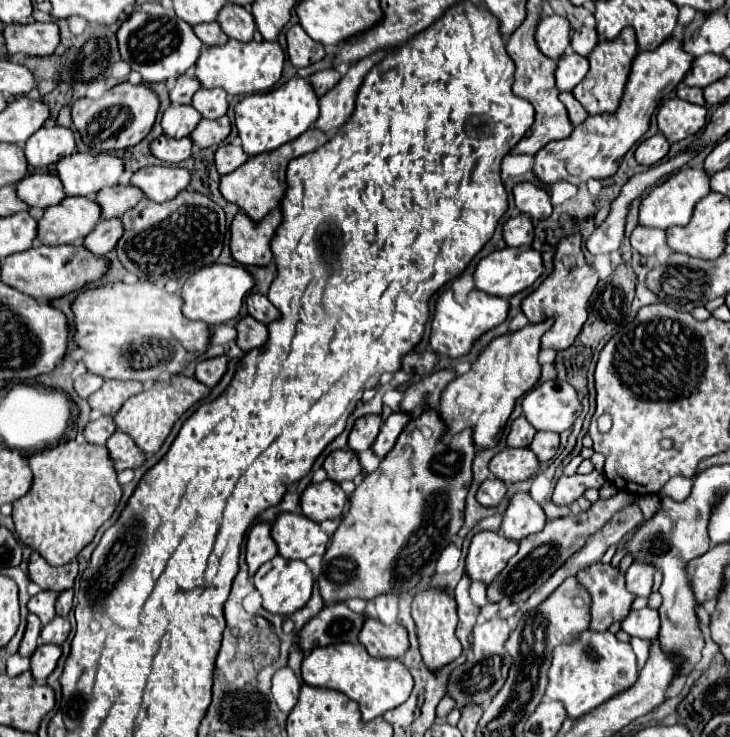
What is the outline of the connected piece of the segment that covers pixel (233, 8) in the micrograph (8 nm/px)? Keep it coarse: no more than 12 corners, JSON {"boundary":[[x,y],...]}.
{"boundary":[[227,3],[221,29],[237,41],[253,39],[255,21],[245,7]]}

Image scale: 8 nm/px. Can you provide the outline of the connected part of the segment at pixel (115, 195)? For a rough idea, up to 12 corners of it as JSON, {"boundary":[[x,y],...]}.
{"boundary":[[135,185],[97,193],[103,217],[121,217],[145,195]]}

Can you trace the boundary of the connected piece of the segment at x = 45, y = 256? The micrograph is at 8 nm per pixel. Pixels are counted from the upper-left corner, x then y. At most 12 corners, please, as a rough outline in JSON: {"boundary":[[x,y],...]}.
{"boundary":[[85,245],[7,257],[1,281],[59,299],[99,281],[109,259]]}

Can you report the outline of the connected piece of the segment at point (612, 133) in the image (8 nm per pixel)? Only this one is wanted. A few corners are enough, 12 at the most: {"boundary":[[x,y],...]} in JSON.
{"boundary":[[677,37],[639,51],[617,111],[535,155],[535,175],[615,175],[695,57]]}

